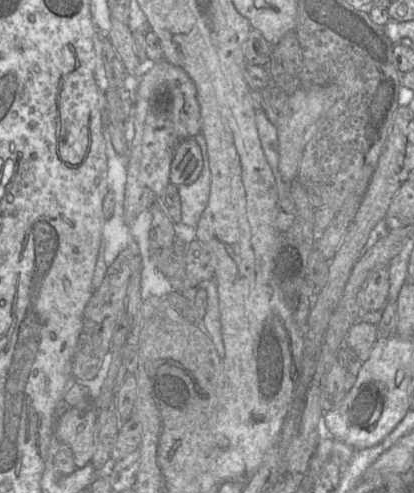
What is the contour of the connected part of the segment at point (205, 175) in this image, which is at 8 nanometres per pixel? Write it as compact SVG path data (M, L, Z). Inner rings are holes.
M200 132L194 139L201 148L203 156L202 171L194 183L177 186L181 199L181 222L190 227L197 226L208 204L211 187L211 170L205 136Z

